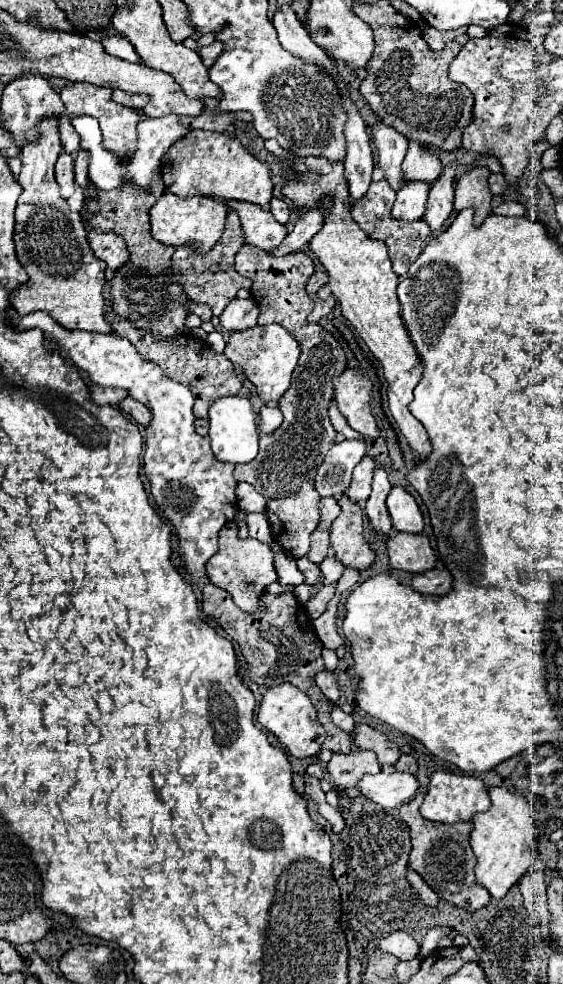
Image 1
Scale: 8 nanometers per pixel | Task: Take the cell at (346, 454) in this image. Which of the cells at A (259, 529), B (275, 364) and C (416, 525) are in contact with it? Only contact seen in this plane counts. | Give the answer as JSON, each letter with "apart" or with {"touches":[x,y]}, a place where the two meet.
{"A":"apart","B":"apart","C":"apart"}

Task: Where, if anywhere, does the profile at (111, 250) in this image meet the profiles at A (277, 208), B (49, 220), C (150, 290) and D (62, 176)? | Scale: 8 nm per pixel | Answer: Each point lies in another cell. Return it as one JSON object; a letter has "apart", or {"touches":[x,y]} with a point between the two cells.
{"A":"apart","B":{"touches":[93,251]},"C":{"touches":[122,239]},"D":"apart"}

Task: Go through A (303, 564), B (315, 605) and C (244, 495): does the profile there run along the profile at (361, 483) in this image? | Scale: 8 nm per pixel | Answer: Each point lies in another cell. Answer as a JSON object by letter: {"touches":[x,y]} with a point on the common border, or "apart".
{"A":"apart","B":"apart","C":"apart"}

